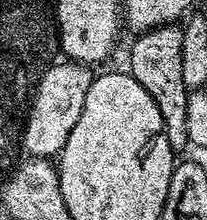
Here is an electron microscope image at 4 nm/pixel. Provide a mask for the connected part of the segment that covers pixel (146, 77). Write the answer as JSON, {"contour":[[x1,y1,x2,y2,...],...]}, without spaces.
{"contour":[[178,23,162,24,159,28,150,28,148,32,140,32,131,44,131,65,129,71,131,76,157,102,157,110,161,110,161,122,165,138,169,138,169,146,172,150,186,149,187,127,187,93,185,81,181,76,181,46,182,27]]}

